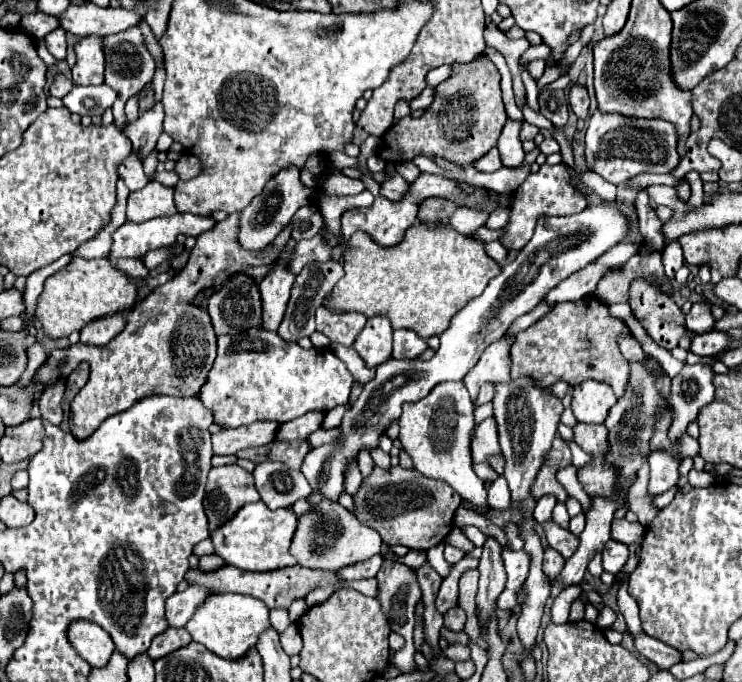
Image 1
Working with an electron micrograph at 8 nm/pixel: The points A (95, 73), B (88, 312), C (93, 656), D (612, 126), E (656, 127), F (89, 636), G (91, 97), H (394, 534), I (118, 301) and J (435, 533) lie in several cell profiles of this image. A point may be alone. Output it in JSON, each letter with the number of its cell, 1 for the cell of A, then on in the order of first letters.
{"A":1,"B":2,"C":3,"D":4,"E":4,"F":3,"G":5,"H":6,"I":2,"J":6}

